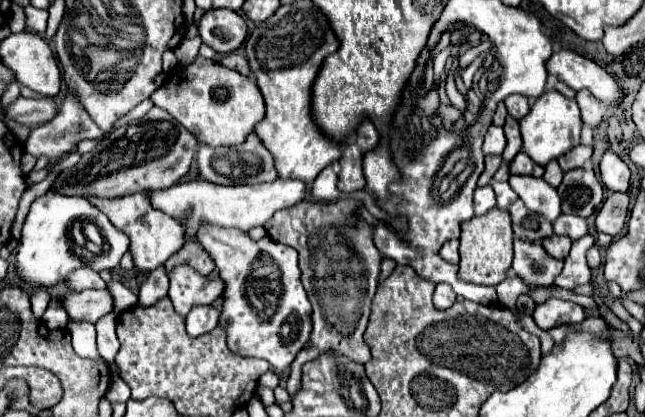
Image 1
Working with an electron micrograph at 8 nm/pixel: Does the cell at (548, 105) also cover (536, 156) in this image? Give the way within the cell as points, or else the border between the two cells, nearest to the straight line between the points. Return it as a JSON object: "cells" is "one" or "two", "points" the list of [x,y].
{"cells":"one","points":[[540,152]]}

